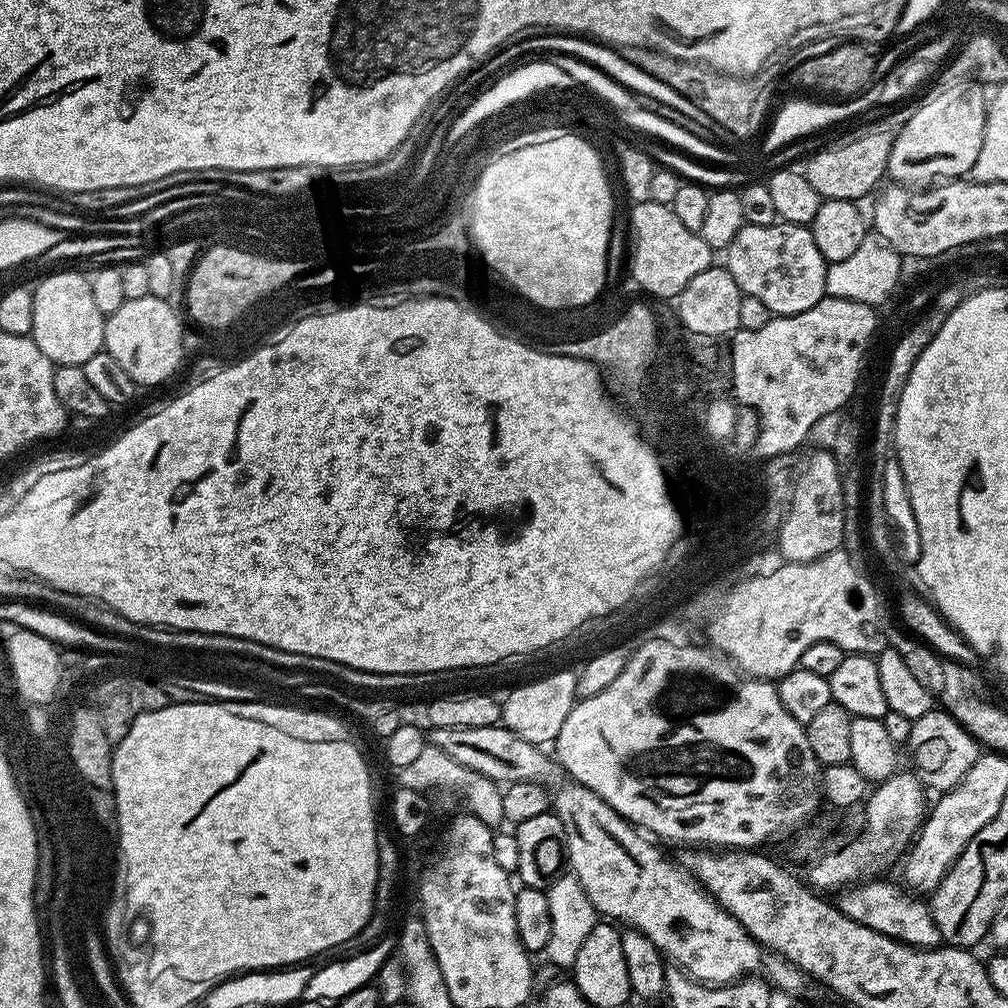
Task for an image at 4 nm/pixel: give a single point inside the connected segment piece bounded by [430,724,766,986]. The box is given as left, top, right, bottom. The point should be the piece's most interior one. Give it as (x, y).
(626, 878)

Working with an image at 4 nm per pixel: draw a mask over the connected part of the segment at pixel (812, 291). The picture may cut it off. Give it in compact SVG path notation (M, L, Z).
M777 222L770 226L754 226L746 224L734 237L734 242L726 250L726 267L734 282L738 282L741 293L750 298L759 298L773 316L793 316L802 314L802 310L810 310L826 295L826 270L828 261L824 259L822 250L818 250L818 242L814 242L811 227L803 224L786 224Z

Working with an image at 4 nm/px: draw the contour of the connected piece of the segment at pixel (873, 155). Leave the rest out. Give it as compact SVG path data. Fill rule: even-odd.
M891 131L868 132L849 144L840 144L837 148L824 148L814 154L812 152L802 164L806 182L810 182L810 186L814 186L814 190L818 190L818 194L824 200L863 201L863 196L871 197L881 187L880 179L885 179L893 139Z

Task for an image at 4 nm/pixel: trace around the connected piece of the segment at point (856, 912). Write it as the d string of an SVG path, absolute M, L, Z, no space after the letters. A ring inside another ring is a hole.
M873 878L867 882L853 884L841 891L834 903L846 918L858 922L862 926L870 926L870 930L878 930L878 934L889 936L895 940L901 940L903 944L909 944L912 948L935 948L941 943L938 926L934 926L932 911L923 899L917 898L911 891L905 890L899 883L887 884L887 879Z

